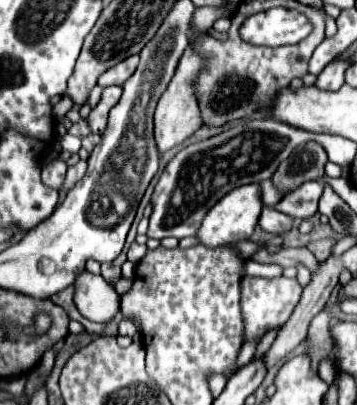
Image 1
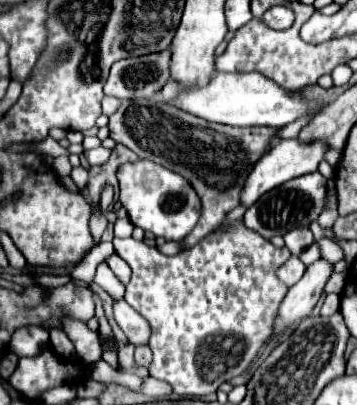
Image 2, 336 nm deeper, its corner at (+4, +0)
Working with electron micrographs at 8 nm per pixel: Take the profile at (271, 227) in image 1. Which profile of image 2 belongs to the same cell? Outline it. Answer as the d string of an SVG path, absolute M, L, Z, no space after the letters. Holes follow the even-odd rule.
M292 229L284 235L284 241L286 241L286 247L290 249L292 255L300 255L304 249L308 249L312 243L314 243L314 237L312 237L312 231L310 229Z

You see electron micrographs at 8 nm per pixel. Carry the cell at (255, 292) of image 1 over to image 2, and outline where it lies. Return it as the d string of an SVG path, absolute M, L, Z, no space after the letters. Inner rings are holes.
M290 257L290 259L278 269L278 277L280 277L288 287L292 287L292 285L304 275L304 269L306 269L306 265L304 265L298 257Z

